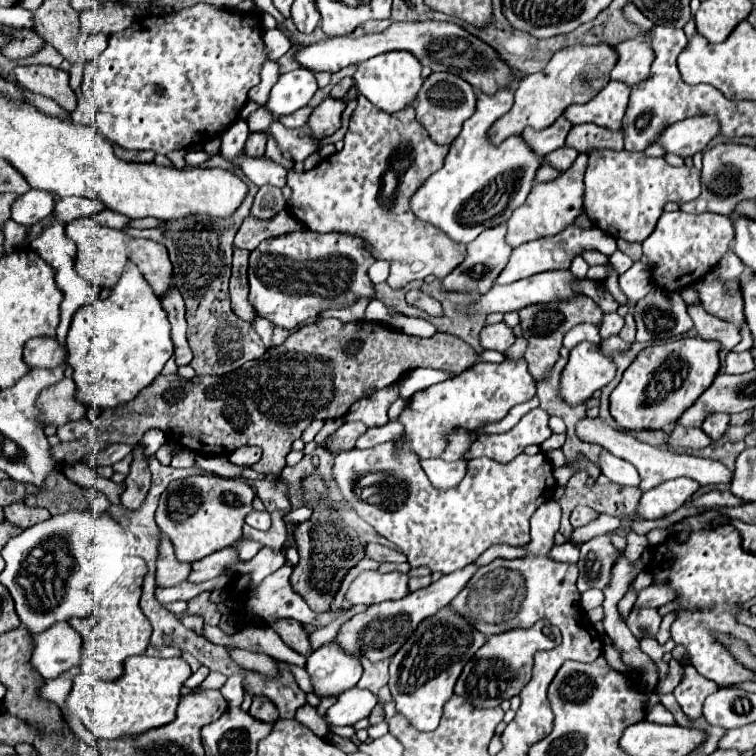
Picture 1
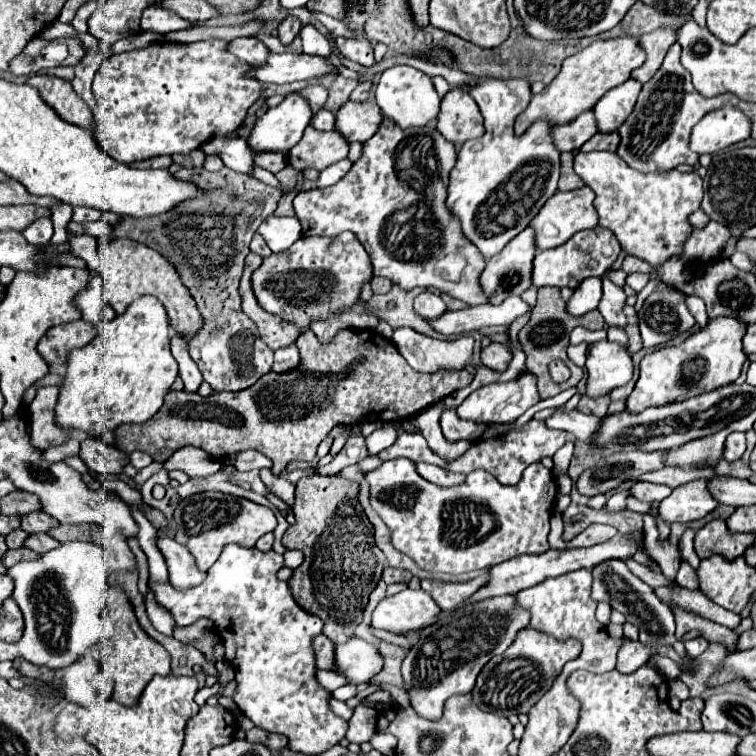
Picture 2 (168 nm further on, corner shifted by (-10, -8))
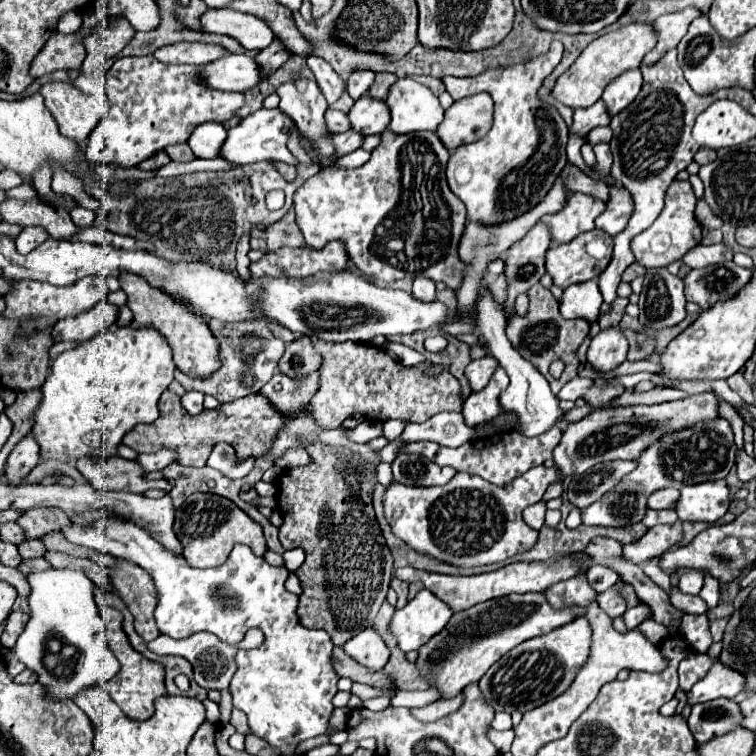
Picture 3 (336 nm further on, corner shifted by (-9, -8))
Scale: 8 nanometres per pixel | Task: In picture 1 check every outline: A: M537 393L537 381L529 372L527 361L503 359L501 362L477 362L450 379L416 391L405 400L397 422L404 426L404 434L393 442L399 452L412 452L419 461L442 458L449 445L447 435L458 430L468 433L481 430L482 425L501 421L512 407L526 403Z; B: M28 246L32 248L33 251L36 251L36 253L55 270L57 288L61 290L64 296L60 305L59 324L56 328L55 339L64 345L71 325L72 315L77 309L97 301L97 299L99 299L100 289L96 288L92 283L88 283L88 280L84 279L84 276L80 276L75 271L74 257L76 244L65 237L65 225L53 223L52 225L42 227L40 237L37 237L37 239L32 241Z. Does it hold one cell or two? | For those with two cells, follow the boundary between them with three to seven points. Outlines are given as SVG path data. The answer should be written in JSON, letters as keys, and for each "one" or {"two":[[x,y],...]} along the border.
{"A":"one","B":"one"}

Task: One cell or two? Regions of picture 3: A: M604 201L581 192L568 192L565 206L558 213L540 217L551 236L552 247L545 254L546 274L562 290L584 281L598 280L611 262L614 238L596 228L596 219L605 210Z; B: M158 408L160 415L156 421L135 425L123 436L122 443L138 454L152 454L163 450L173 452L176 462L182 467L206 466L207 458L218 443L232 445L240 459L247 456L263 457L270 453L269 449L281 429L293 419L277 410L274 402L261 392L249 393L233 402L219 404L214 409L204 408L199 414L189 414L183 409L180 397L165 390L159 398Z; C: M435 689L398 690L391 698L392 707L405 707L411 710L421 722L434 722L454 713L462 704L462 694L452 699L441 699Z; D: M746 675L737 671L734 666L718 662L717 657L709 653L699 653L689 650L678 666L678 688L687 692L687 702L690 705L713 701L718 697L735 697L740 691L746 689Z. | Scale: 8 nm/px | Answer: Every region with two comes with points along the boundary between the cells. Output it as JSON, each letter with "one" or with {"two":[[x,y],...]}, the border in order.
{"A":{"two":[[596,228],[580,232],[568,242],[552,244]]},"B":"one","C":{"two":[[440,699],[438,698],[423,706],[415,706],[410,709]]},"D":{"two":[[717,662],[702,677],[686,691]]}}

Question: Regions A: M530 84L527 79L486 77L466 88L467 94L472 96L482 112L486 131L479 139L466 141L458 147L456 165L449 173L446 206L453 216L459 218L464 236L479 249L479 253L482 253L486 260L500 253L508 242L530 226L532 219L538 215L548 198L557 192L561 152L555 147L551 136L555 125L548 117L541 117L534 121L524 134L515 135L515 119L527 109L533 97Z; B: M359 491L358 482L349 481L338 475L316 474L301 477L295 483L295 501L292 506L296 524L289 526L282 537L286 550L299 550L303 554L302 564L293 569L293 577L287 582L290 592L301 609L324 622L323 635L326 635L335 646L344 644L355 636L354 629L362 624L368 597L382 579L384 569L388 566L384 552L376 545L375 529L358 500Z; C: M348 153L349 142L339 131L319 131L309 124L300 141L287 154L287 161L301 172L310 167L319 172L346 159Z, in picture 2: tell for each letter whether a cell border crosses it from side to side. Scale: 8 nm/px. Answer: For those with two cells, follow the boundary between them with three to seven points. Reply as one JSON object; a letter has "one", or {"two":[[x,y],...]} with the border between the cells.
{"A":"one","B":"one","C":"one"}

